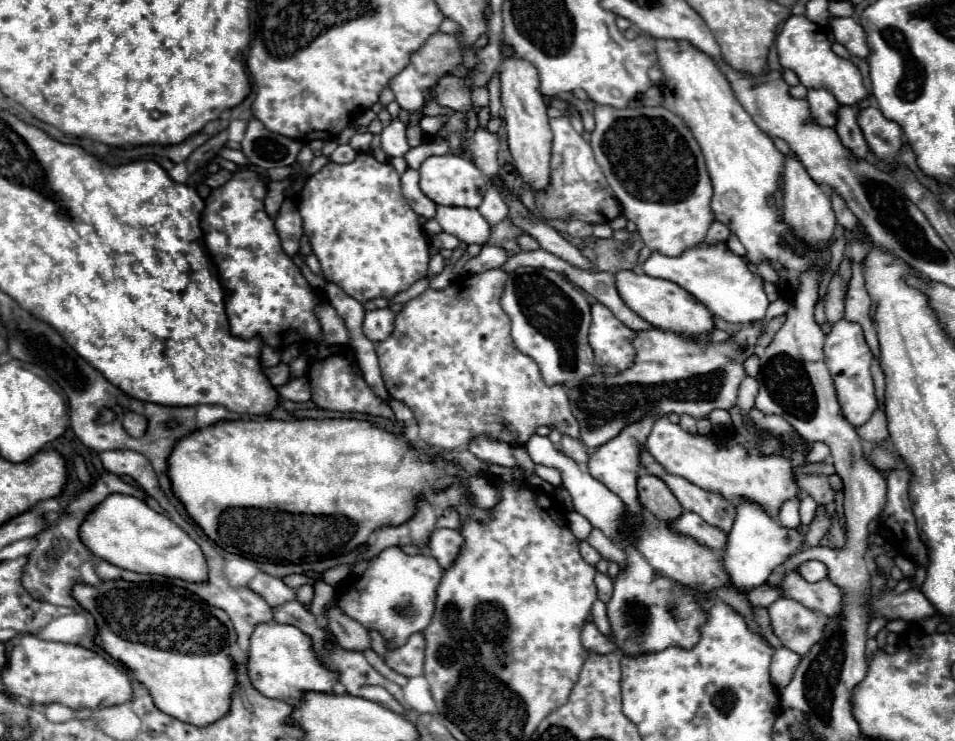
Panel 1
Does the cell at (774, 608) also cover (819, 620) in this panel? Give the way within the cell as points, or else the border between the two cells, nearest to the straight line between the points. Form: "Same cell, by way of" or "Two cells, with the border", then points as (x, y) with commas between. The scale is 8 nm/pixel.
Same cell, by way of (801, 610)

